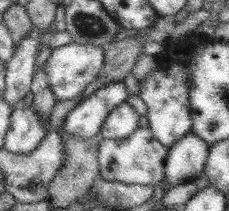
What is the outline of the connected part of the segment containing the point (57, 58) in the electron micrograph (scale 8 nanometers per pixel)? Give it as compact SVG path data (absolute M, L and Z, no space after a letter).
M70 42L54 48L45 65L50 91L57 100L68 101L96 81L104 65L104 50Z

